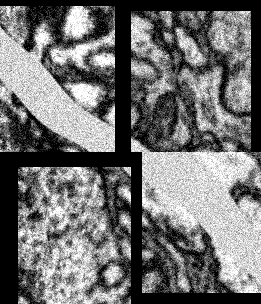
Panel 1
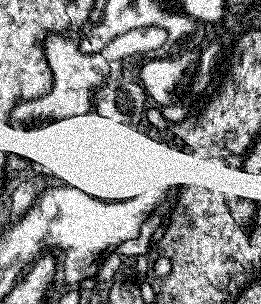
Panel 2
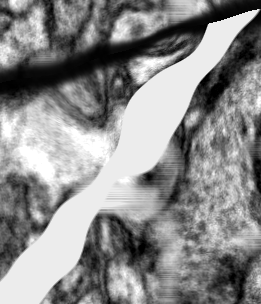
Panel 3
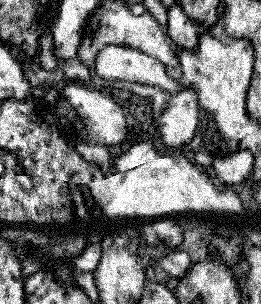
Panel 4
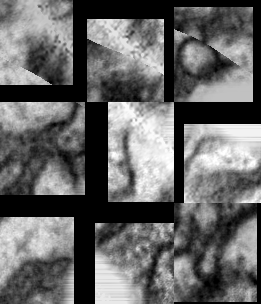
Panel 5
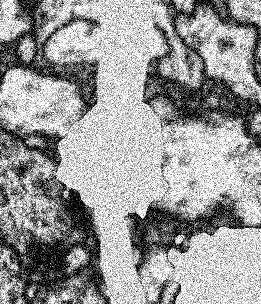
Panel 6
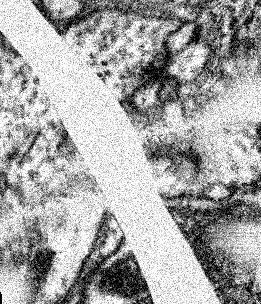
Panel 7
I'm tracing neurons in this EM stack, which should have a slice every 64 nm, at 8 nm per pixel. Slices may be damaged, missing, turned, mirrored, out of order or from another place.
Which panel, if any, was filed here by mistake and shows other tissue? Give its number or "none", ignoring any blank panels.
7

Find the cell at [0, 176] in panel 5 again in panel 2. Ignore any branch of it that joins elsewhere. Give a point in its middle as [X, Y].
[69, 303]

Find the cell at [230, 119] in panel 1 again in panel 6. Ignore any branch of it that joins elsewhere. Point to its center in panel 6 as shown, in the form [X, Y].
[225, 51]

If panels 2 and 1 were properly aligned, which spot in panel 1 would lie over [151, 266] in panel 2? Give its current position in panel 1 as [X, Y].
[124, 272]

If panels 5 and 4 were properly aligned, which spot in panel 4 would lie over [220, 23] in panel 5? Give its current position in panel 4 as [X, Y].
[216, 136]

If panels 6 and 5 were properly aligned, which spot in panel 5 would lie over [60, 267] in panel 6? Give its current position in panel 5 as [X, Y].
[111, 97]

